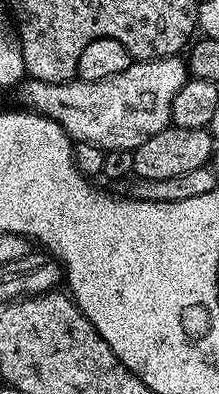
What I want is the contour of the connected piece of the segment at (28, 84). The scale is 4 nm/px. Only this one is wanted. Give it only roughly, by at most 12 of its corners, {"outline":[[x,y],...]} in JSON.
{"outline":[[183,58],[106,81],[25,78],[27,110],[76,143],[135,151],[171,124]]}

